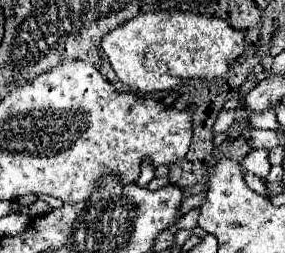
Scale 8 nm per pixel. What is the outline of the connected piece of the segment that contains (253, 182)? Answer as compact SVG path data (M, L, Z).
M245 172L244 180L249 188L251 188L254 192L261 195L266 195L266 186L263 179L260 179L251 173Z

